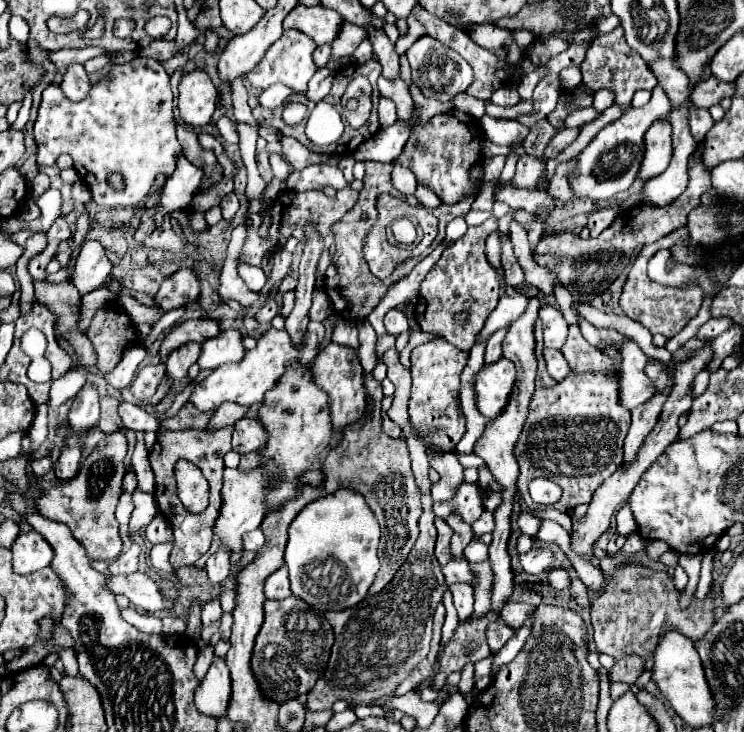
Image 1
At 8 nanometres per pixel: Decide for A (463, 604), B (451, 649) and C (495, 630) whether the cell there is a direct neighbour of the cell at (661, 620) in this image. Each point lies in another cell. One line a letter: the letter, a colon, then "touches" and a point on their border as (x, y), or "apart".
A: apart
B: apart
C: apart

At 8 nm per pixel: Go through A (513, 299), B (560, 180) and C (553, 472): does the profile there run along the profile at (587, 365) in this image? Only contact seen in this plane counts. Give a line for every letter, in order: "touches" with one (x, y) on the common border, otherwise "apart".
A: apart
B: apart
C: touches (592, 371)

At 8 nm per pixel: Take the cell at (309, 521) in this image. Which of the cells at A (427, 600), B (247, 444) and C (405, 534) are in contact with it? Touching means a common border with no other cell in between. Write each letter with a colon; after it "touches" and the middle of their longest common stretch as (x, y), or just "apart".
A: touches (345, 608)
B: apart
C: touches (377, 521)

